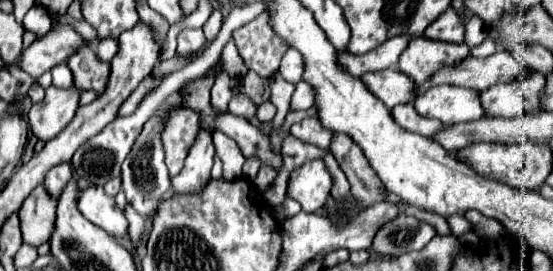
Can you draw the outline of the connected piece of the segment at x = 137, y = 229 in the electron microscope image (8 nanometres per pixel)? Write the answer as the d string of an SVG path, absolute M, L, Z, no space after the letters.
M125 204L125 216L129 220L129 238L133 244L137 244L143 228L145 228L145 220L137 214L137 210L133 210L133 206L127 206L127 204Z

